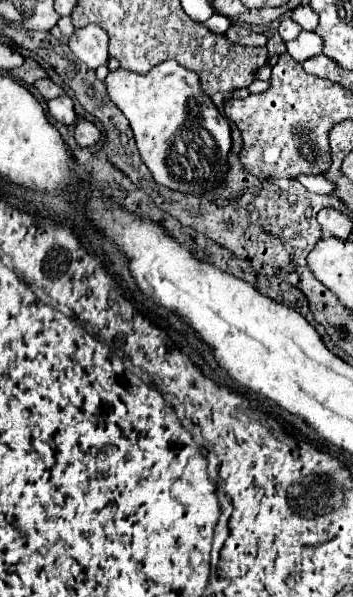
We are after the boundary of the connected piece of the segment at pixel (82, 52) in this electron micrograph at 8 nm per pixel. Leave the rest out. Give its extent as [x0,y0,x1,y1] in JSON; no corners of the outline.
[69,24,109,68]

